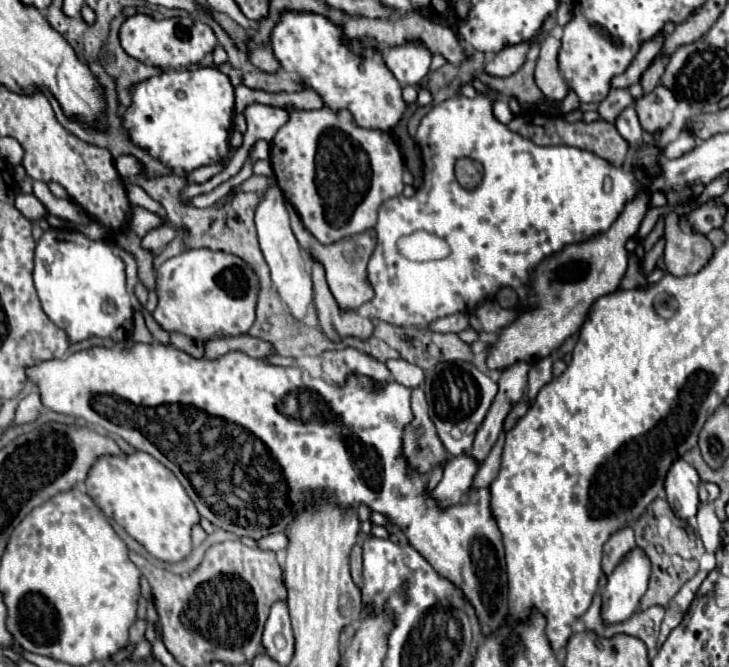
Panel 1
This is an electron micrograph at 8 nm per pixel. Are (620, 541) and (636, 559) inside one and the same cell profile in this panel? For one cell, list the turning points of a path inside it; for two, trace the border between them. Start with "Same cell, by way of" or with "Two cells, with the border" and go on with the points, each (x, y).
Two cells, with the border (608, 576), (616, 568), (616, 565), (620, 563), (622, 557), (624, 557), (626, 553), (629, 553), (636, 546)

